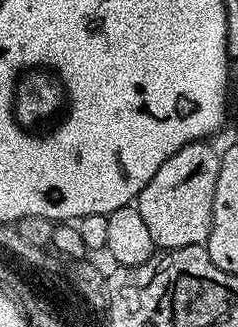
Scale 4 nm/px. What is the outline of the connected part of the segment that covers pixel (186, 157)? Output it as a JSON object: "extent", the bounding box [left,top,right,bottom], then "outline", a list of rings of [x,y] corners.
{"extent":[136,140,220,250],"outline":[[[199,140],[180,148],[180,152],[160,164],[160,172],[138,193],[136,205],[144,224],[148,224],[148,232],[152,232],[155,247],[175,250],[201,246],[210,235],[216,176],[220,176],[220,154],[210,144]]]}

